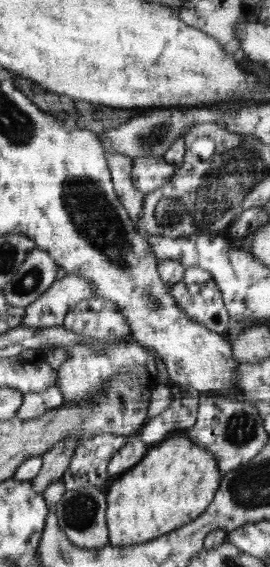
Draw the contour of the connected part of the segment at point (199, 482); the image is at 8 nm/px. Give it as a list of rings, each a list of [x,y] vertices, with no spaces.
[[[177,433],[147,450],[145,458],[135,469],[118,476],[107,497],[107,528],[109,546],[125,548],[162,538],[205,514],[214,502],[222,485],[223,474],[217,457],[205,447],[194,442],[185,433]]]

